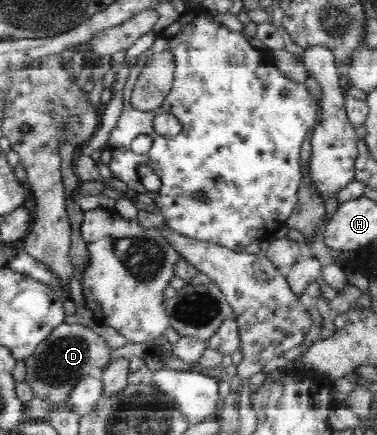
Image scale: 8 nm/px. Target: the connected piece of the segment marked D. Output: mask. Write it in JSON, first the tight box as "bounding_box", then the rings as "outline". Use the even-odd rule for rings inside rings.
{"bounding_box":[25,323,111,406],"outline":[[[79,323],[59,324],[33,352],[33,356],[25,358],[28,371],[25,382],[27,382],[35,397],[48,398],[49,406],[53,403],[65,404],[71,390],[82,380],[89,376],[93,370],[104,369],[109,364],[111,347],[89,327]]]}

